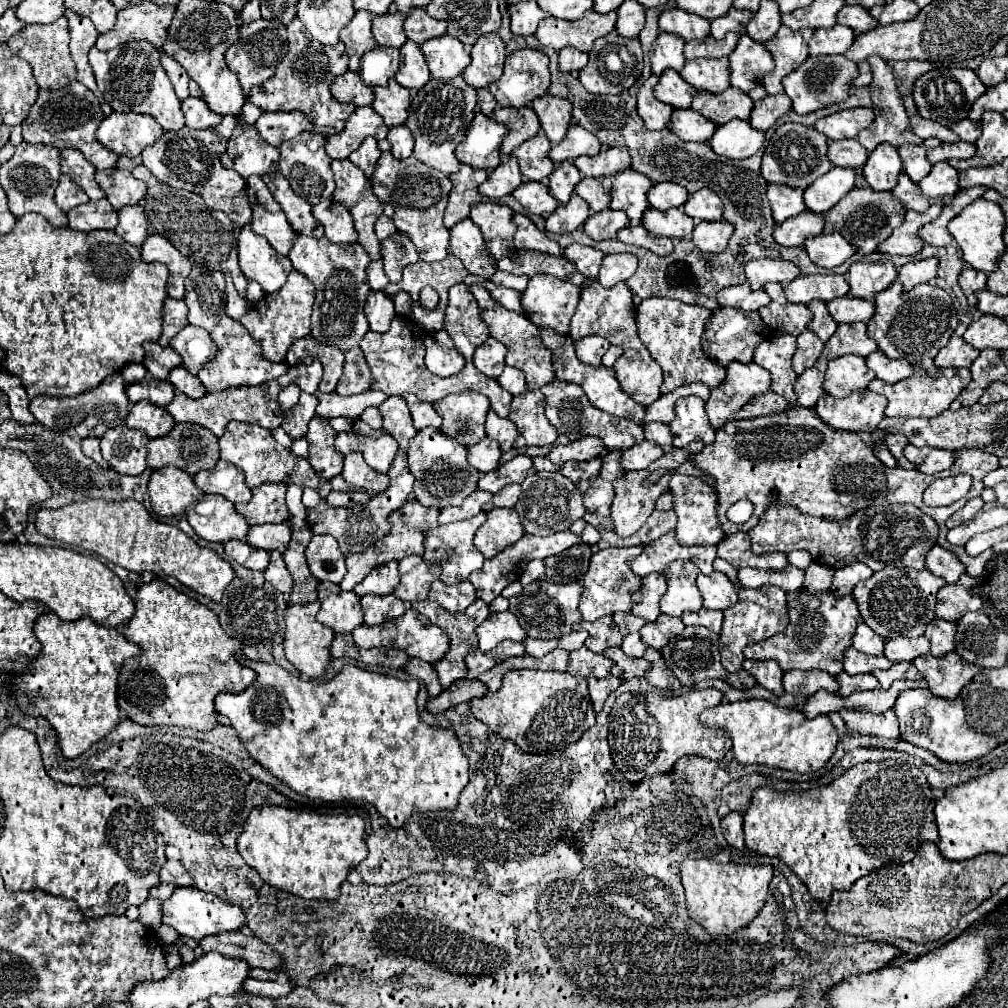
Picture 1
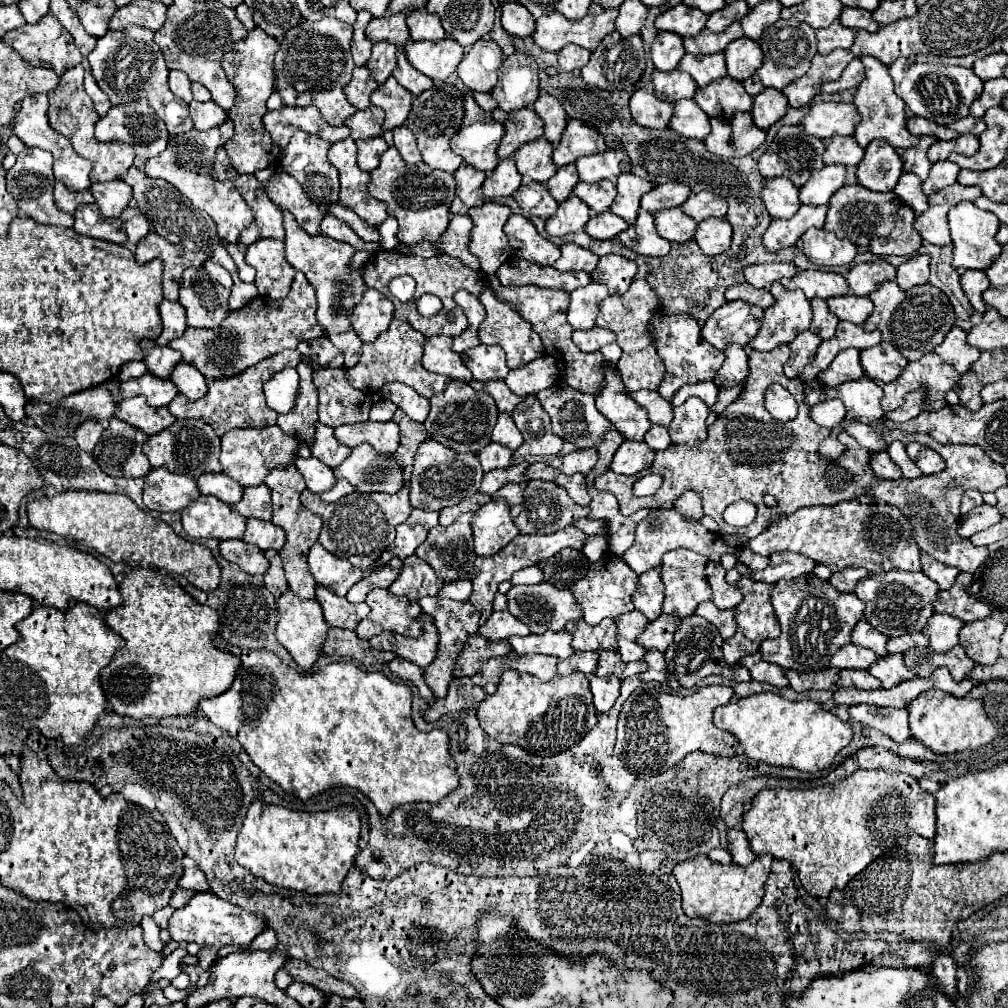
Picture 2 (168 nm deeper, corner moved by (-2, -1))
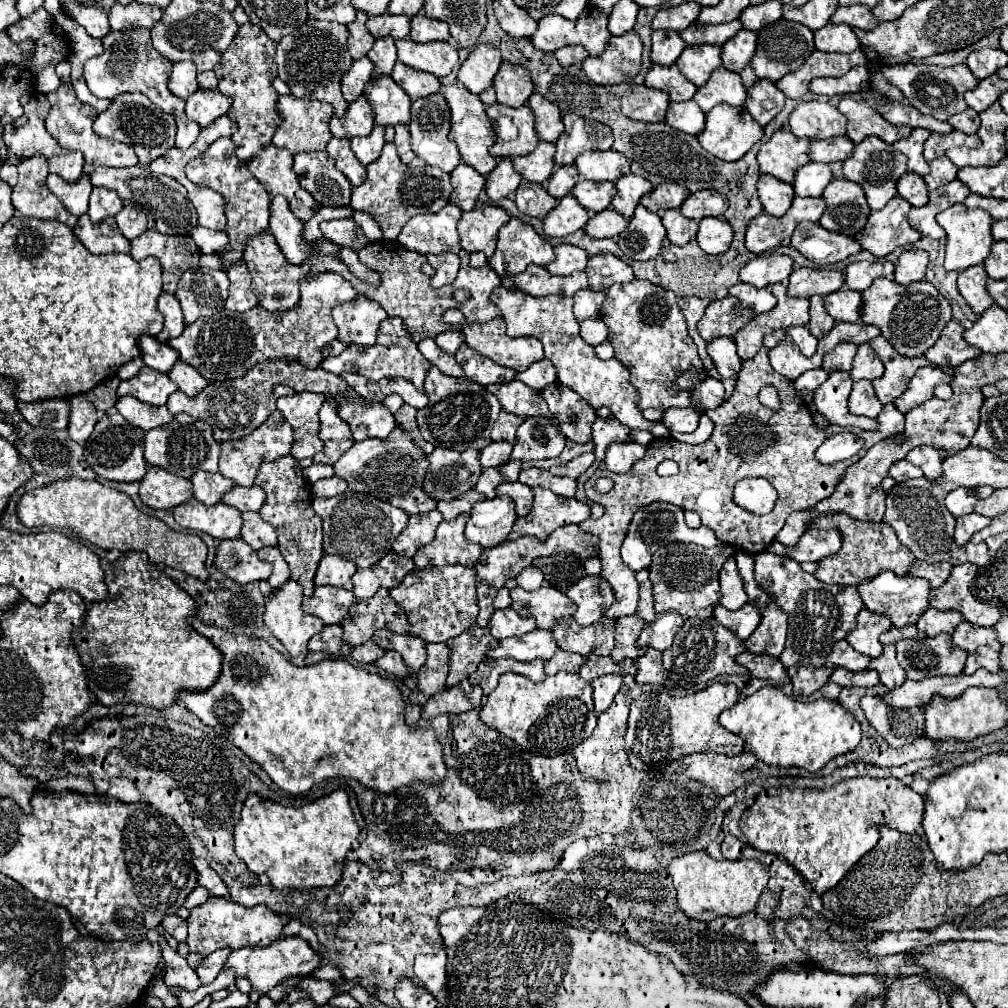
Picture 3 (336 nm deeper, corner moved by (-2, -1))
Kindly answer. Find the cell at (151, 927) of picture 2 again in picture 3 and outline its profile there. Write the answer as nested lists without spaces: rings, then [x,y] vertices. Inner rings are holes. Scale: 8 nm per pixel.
[[[158,931],[156,933],[148,933],[148,939],[150,941],[158,941],[160,945],[162,945],[162,949],[164,949],[164,953],[162,953],[162,957],[164,957],[164,963],[166,963],[166,973],[164,973],[164,981],[166,981],[166,985],[168,985],[168,989],[172,989],[172,987],[182,987],[182,989],[186,989],[186,991],[196,991],[202,983],[200,983],[200,979],[198,979],[198,975],[196,975],[196,971],[186,963],[186,959],[184,957],[180,957],[174,949],[170,949],[170,945],[166,943],[166,939],[162,937],[162,935],[158,935]]]

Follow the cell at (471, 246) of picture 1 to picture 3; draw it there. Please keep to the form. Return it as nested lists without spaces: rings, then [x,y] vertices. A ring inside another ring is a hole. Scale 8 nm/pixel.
[[[448,203],[442,211],[434,215],[416,215],[412,217],[402,233],[398,243],[408,251],[416,253],[460,253],[460,235],[458,221],[462,211]]]

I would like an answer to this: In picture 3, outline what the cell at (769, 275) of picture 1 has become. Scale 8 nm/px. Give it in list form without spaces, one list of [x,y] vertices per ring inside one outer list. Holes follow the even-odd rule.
[[[774,251],[746,263],[740,271],[740,281],[750,283],[754,287],[768,287],[774,283],[782,283],[794,271],[792,265],[794,261],[788,255]]]

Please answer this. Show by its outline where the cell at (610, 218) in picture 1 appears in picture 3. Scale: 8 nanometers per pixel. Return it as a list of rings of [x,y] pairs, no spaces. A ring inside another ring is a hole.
[[[604,209],[602,213],[594,213],[588,219],[584,231],[590,237],[604,239],[604,237],[616,237],[616,235],[620,235],[626,227],[628,227],[628,219],[624,215],[620,215],[614,209]]]

